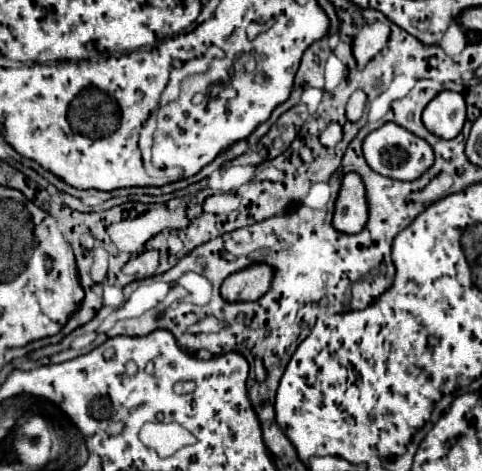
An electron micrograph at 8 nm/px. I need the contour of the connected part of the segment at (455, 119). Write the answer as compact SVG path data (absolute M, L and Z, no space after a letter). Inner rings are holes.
M441 91L423 109L423 123L433 135L441 139L457 137L465 123L463 95L455 91Z

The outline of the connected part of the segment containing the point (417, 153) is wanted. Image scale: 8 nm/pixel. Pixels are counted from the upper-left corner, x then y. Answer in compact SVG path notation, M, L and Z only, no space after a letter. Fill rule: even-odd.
M385 123L379 129L371 131L363 141L363 155L373 171L397 181L419 179L435 161L435 153L427 141L415 137L413 133L395 123Z

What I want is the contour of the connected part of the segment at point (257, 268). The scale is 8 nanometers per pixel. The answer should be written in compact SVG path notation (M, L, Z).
M249 265L243 271L229 275L221 285L221 297L229 303L257 301L263 297L273 281L273 269L269 265Z

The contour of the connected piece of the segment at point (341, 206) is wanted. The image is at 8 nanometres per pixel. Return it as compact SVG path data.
M347 173L335 201L333 227L347 235L359 233L367 223L367 213L365 185L357 173Z

